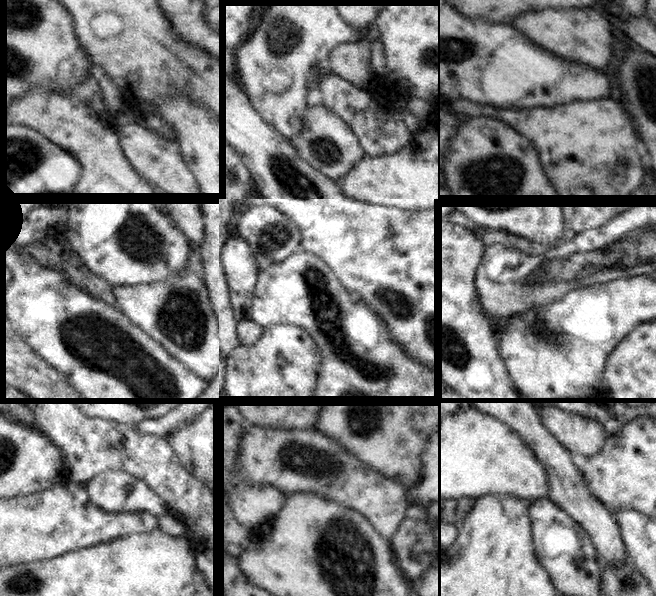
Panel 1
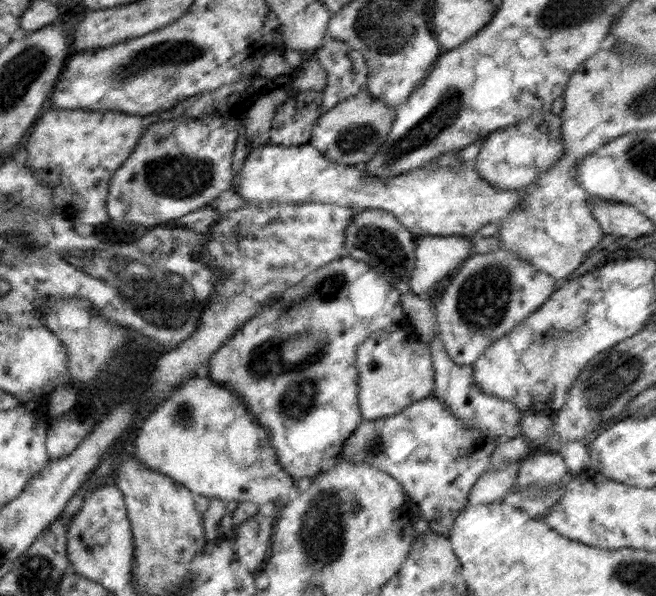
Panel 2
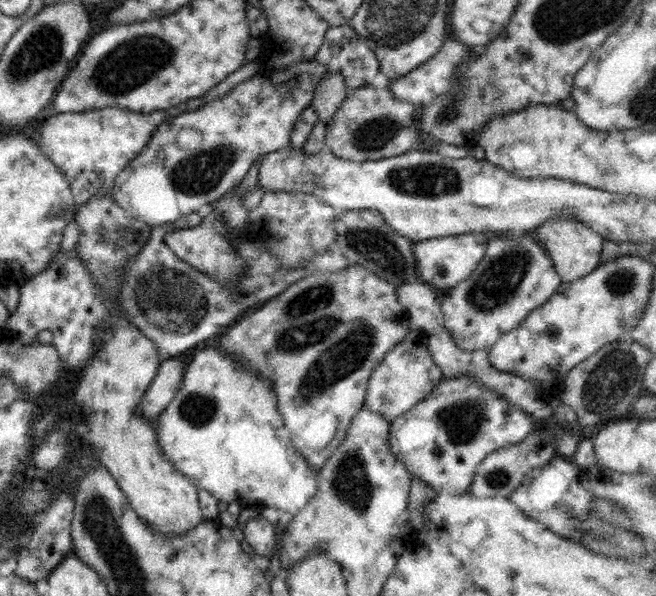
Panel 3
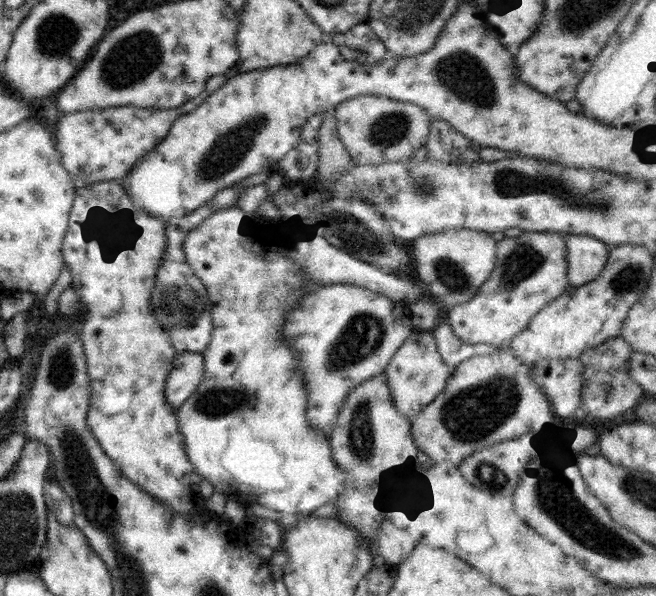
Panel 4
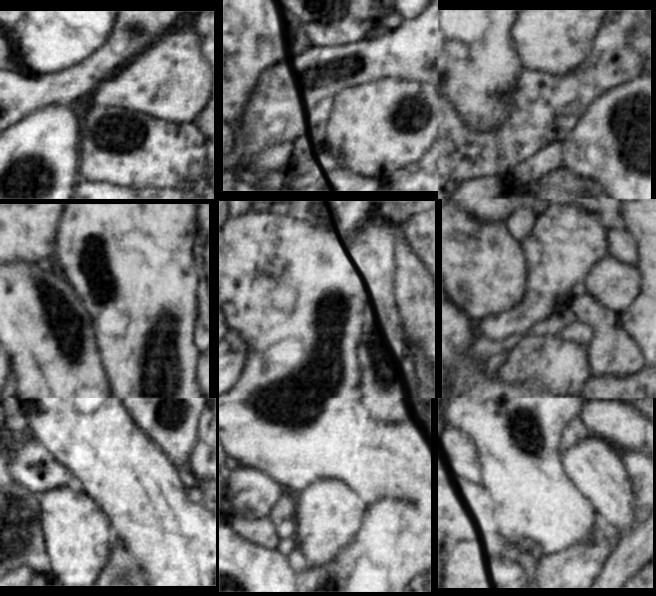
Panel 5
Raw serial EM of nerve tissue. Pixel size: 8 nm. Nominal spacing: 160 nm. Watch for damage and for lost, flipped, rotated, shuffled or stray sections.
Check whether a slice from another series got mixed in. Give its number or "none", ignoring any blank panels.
none

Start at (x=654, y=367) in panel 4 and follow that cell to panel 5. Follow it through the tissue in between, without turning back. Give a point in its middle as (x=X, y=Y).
(x=613, y=352)

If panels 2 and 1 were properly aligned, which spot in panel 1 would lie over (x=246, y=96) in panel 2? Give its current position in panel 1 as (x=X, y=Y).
(x=416, y=102)

